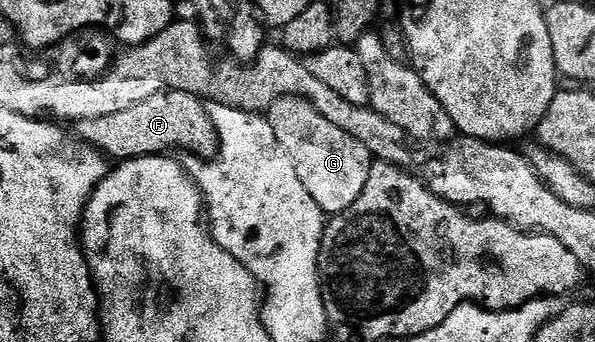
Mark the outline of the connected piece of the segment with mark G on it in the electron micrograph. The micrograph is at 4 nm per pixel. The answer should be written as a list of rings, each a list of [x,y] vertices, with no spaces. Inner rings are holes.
[[[284,97],[267,111],[271,127],[275,127],[275,139],[283,143],[283,151],[291,155],[295,171],[299,171],[299,183],[307,187],[307,195],[319,203],[326,215],[336,215],[347,211],[367,184],[374,158],[370,157],[367,147],[359,143],[347,131],[339,131],[335,123],[330,123],[315,111],[312,103],[303,97]]]

